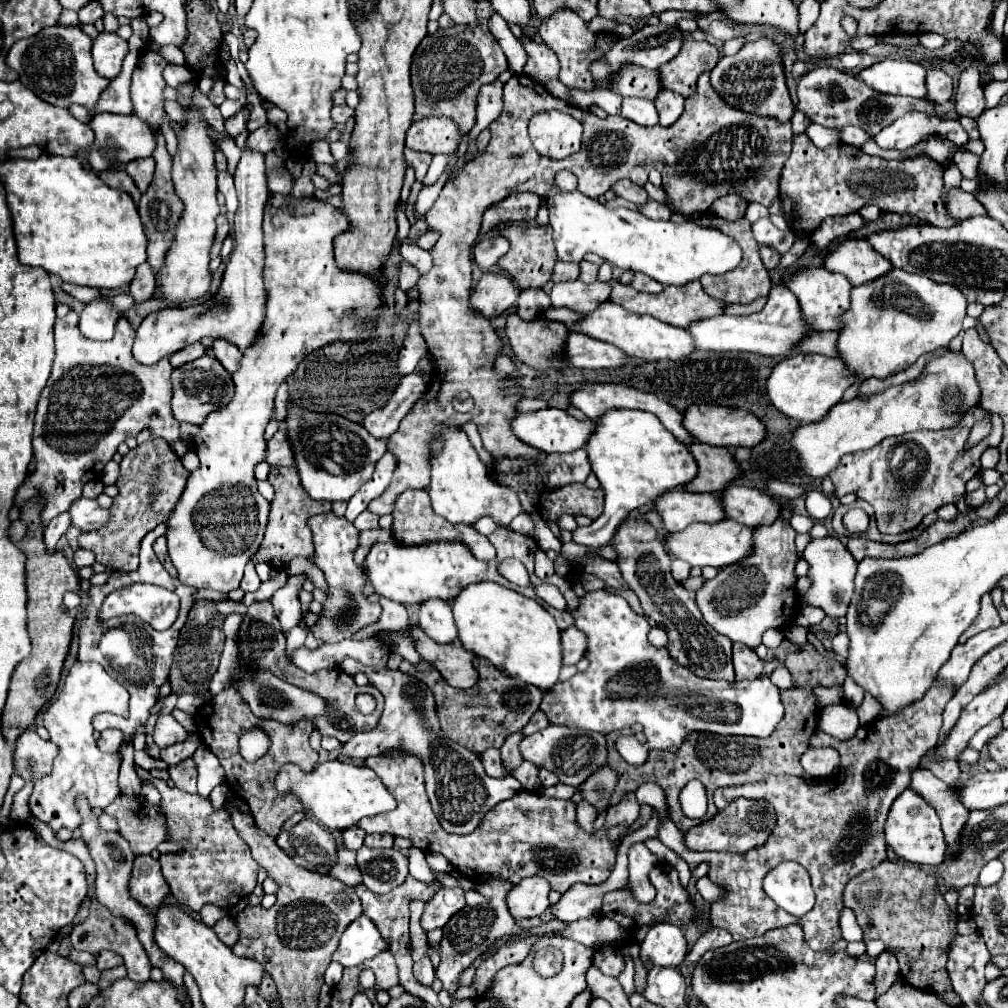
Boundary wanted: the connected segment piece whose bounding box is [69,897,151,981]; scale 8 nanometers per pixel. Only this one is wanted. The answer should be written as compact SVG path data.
M95 897L91 899L91 905L89 905L89 917L85 921L81 921L79 925L73 925L69 939L71 939L71 945L75 949L87 951L87 953L93 953L93 955L97 955L103 949L111 949L111 951L115 951L117 955L123 957L129 979L133 979L133 981L147 981L149 979L151 963L147 959L145 949L141 947L141 943L137 939L137 931L135 931L133 923L125 921L125 917L113 917L111 911L107 907L103 907L101 903L97 903Z

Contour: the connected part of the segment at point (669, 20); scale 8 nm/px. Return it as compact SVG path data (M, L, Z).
M663 11L663 13L659 13L657 17L659 17L659 21L667 23L667 25L675 25L679 19L693 19L696 21L699 15L700 13L688 11Z

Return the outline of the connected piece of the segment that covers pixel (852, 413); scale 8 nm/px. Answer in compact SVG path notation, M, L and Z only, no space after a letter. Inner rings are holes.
M947 351L943 357L929 361L917 381L889 387L883 393L867 399L837 403L825 419L797 427L789 443L799 455L799 473L807 479L825 479L837 469L837 463L843 459L843 455L871 449L885 437L921 429L953 427L969 407L979 403L979 397L981 391L973 365L969 365L961 353Z

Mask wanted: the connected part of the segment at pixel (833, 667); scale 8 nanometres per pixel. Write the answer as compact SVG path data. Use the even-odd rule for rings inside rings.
M807 645L801 651L789 653L785 657L783 665L793 675L795 687L781 691L781 701L783 701L783 707L785 707L785 715L783 715L781 723L775 727L773 735L769 735L765 739L757 739L757 737L725 737L725 735L713 735L713 733L691 733L685 739L685 743L679 747L677 753L649 749L649 757L647 757L647 761L643 765L631 765L619 755L619 751L615 747L615 741L619 737L623 737L623 735L631 735L631 731L623 729L623 731L609 733L607 735L609 765L619 775L617 787L615 787L613 795L611 795L611 805L619 803L625 797L625 793L635 791L643 781L655 781L659 787L663 787L663 791L667 795L671 819L685 833L689 827L699 825L701 821L713 819L713 815L717 813L717 807L713 803L713 793L719 787L745 785L745 783L761 781L761 779L767 779L769 775L779 775L779 773L803 775L803 767L799 765L799 757L809 747L809 739L817 731L817 719L819 719L819 713L821 713L821 705L819 705L819 701L815 697L815 689L817 687L843 687L845 667L841 663L837 663L837 661L825 661L813 649L813 645ZM691 779L699 779L707 787L709 809L707 809L707 815L703 819L689 819L689 817L683 815L683 811L679 807L679 791Z

